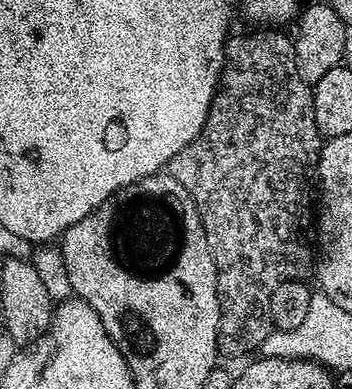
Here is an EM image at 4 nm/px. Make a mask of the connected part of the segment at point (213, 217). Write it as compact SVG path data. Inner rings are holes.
M259 29L255 35L249 35L245 43L253 47L253 59L241 59L237 67L226 66L221 72L221 82L217 84L217 92L213 94L211 109L207 113L207 121L203 129L175 157L171 157L167 168L167 174L175 177L183 189L195 201L199 209L199 217L203 221L203 229L207 233L207 245L211 249L211 257L215 261L217 270L217 296L219 297L219 333L217 334L217 350L222 356L229 359L241 359L244 355L252 356L263 345L263 341L269 336L271 324L269 322L269 302L271 293L279 289L288 279L299 279L302 281L310 278L315 267L315 247L311 242L311 235L305 230L312 228L315 223L315 187L309 184L309 178L314 178L317 170L317 160L321 157L323 137L315 125L315 109L313 108L313 88L310 84L299 77L299 69L295 69L295 53L293 52L293 40L281 29Z

